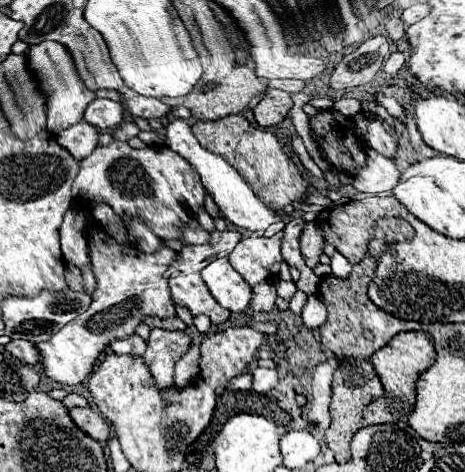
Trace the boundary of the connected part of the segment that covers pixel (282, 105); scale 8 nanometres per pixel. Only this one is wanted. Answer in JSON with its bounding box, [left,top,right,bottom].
[254,88,292,128]

